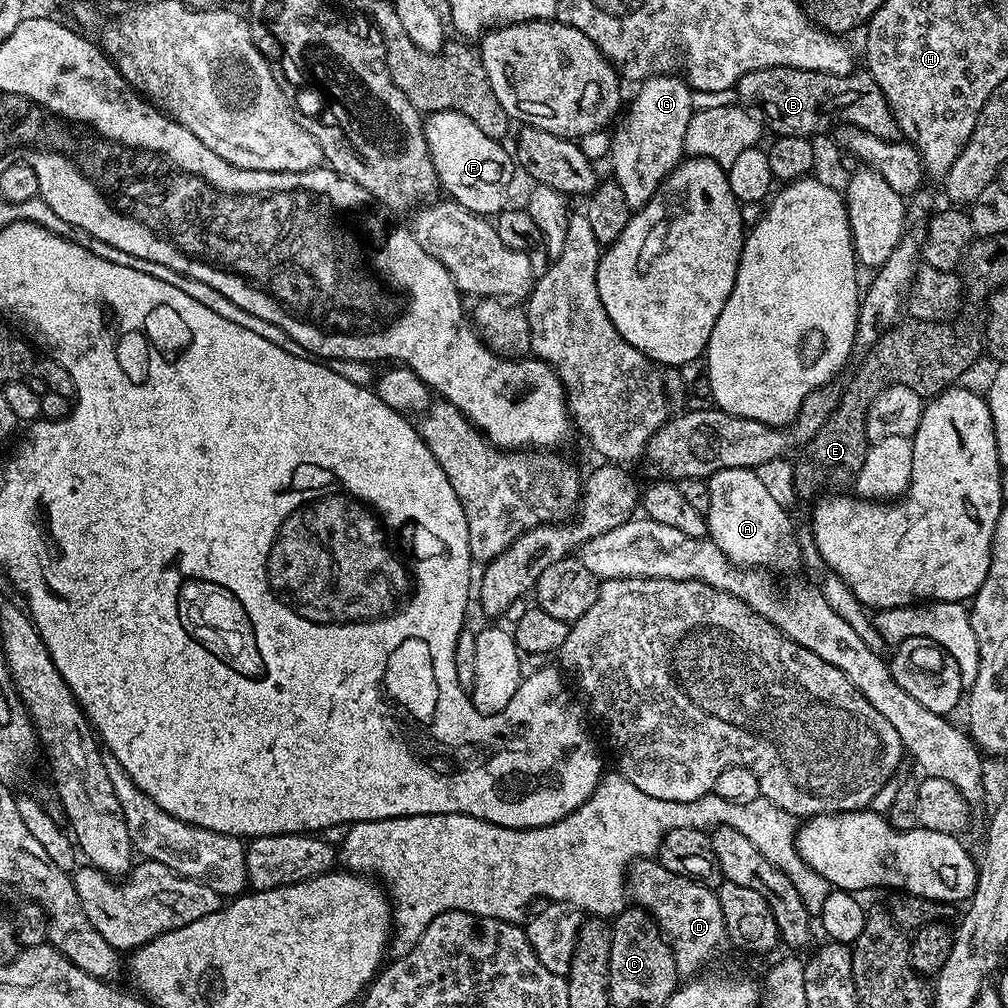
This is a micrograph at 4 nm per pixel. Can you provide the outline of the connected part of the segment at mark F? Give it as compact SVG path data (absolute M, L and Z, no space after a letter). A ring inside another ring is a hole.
M433 112L424 120L424 137L428 143L428 156L432 159L440 188L466 210L485 218L504 211L508 200L508 187L512 184L514 160L501 141L486 138L466 114Z

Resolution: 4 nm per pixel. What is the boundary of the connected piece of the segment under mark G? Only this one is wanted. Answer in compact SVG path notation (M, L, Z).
M657 74L648 77L639 85L636 97L632 100L632 109L624 116L624 121L616 128L612 136L612 172L616 184L622 186L622 198L628 203L629 209L635 210L650 200L660 189L660 184L675 170L685 155L684 139L686 126L690 126L693 114L691 94L687 80L676 74Z

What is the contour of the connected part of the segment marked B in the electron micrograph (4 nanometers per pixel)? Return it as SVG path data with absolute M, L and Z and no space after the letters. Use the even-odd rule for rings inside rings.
M763 68L742 76L734 91L739 107L745 108L777 137L815 138L819 132L833 126L857 128L883 140L900 140L902 136L878 82L874 82L867 70L853 70L848 76L835 76L797 68Z

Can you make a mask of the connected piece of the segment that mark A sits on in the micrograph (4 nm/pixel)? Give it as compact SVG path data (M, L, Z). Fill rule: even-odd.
M723 468L714 473L713 476L707 477L708 489L710 490L710 506L706 513L708 521L708 536L718 546L718 550L722 550L722 554L726 554L726 558L730 558L734 564L741 566L751 566L757 570L769 570L773 568L776 572L788 572L797 563L801 563L802 557L800 555L800 545L798 543L797 529L792 529L792 520L790 517L789 509L778 506L778 502L774 502L774 497L771 496L766 490L766 486L762 486L762 478L758 478L755 470L750 468Z

